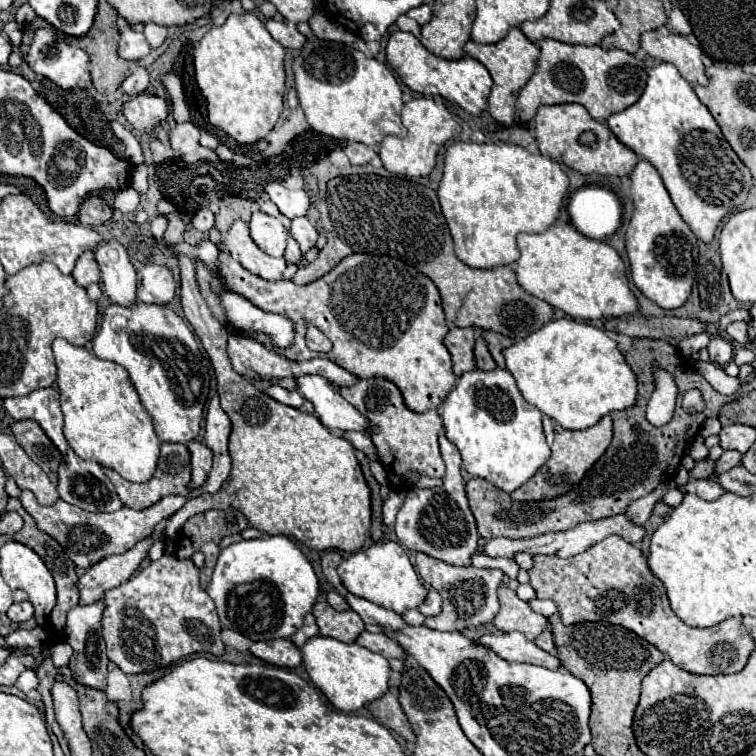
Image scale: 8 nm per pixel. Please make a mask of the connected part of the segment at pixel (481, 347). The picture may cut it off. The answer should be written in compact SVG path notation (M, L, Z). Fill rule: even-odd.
M476 338L474 344L474 360L476 360L476 368L478 370L494 370L494 360L486 348L486 342L482 338Z

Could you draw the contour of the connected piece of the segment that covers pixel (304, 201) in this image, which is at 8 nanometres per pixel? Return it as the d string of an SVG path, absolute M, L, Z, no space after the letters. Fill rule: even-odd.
M270 182L266 186L266 192L284 216L288 216L288 218L306 216L306 210L310 206L310 198L304 190L288 190L280 182Z

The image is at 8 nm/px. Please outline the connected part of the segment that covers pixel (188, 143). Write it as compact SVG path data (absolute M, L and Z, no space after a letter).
M192 122L176 124L176 128L170 130L170 144L172 144L174 159L188 164L220 162L214 150L198 144L198 138L200 138L200 130Z

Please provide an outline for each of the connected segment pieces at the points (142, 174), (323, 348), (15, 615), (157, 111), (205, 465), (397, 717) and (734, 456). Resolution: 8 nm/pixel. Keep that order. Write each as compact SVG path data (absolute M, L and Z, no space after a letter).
M136 166L136 168L134 168L130 186L135 190L148 190L148 172L146 172L144 166Z
M308 326L308 334L306 334L306 342L309 349L318 353L326 353L331 350L332 343L316 326Z
M20 602L20 604L12 604L6 612L6 616L16 622L16 624L22 624L22 622L28 622L32 616L34 616L34 608L30 602Z
M154 94L132 96L124 104L122 112L124 112L126 120L140 132L150 132L156 124L164 122L170 114L166 100L160 96L154 96Z
M192 440L188 444L188 450L192 456L192 484L202 486L212 468L212 452L208 446L204 446L202 442L196 442L196 440Z
M390 688L382 698L374 700L368 710L372 712L372 716L382 724L386 726L388 730L394 730L396 734L400 734L404 740L408 742L414 742L416 736L410 728L410 722L406 718L406 714L402 712L400 708L400 702L398 702L398 688Z
M728 450L728 452L724 452L724 454L716 460L714 474L716 474L716 476L720 476L722 472L726 472L726 470L730 470L730 468L738 466L738 464L740 464L740 458L742 458L742 454L740 454L740 452L736 452L736 450Z

